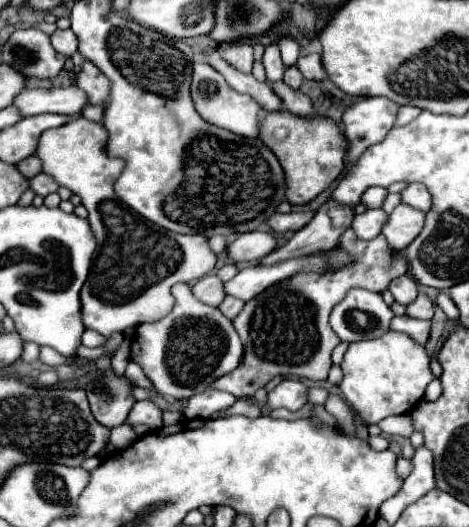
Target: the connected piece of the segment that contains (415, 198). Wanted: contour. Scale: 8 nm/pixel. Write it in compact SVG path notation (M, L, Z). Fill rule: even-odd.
M408 184L408 188L404 188L400 196L402 196L402 204L414 206L416 210L422 212L430 210L430 194L422 184Z

